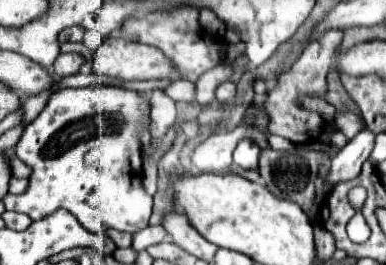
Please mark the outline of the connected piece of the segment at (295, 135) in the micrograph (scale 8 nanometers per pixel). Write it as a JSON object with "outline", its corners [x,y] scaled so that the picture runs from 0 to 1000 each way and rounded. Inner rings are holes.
{"outline":[[[852,109],[826,147],[801,162],[801,177],[780,200],[780,215],[744,268],[733,268],[718,291],[718,306],[697,336],[692,366],[676,381],[676,396],[666,396],[666,411],[681,419],[697,449],[697,464],[692,464],[692,502],[697,509],[728,509],[728,517],[759,532],[764,547],[811,540],[811,532],[826,525],[826,509],[837,502],[837,449],[821,426],[785,419],[769,396],[769,374],[775,366],[801,366],[801,358],[821,366],[821,358],[842,351],[842,336],[847,336],[842,283],[847,283],[852,245],[863,238],[863,208],[868,208],[873,177],[883,170],[889,140],[894,140],[894,109]]]}

